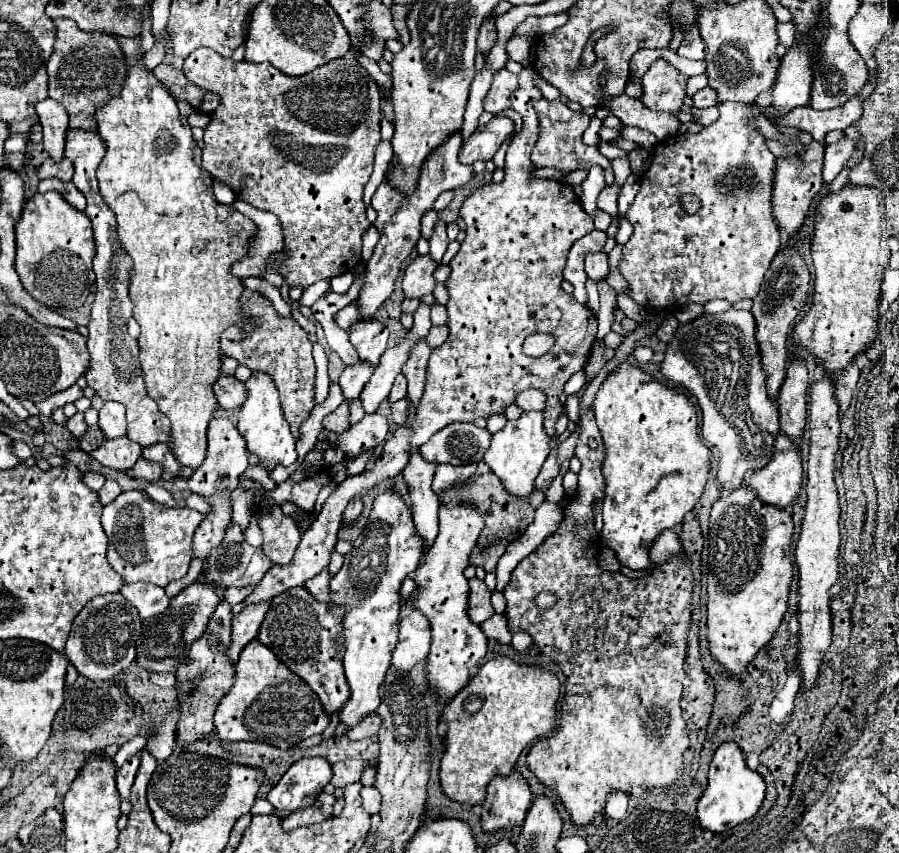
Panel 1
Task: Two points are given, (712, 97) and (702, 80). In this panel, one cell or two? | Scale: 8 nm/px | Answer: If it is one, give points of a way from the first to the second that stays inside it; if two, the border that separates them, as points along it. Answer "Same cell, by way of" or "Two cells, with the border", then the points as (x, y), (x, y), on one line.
Two cells, with the border (692, 97), (694, 96), (694, 94), (696, 94), (696, 92), (703, 90), (704, 88), (706, 88), (706, 86), (709, 85)

